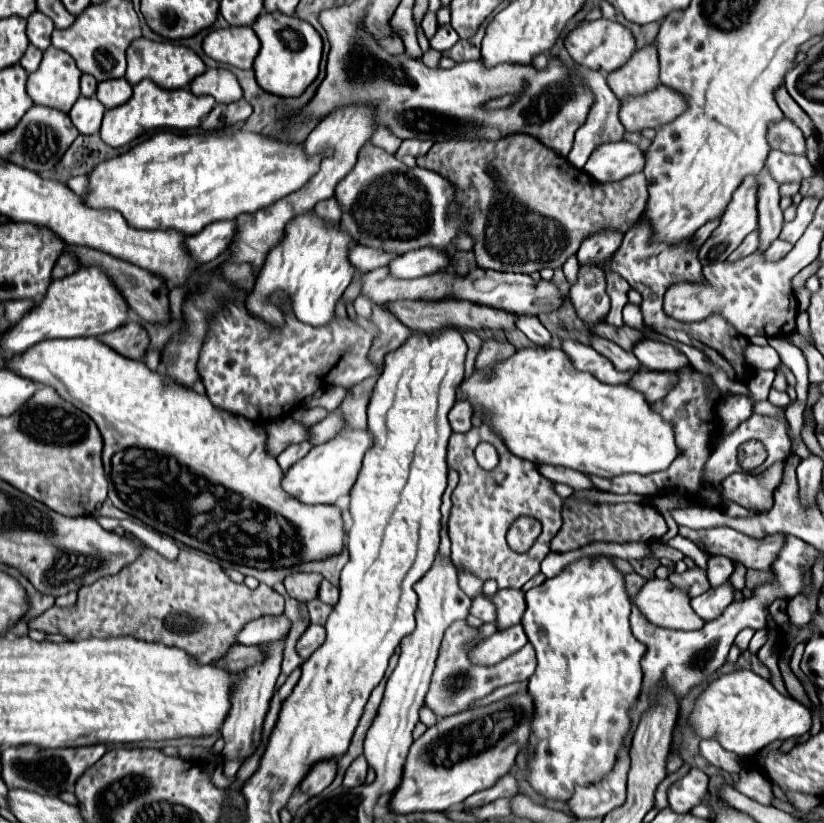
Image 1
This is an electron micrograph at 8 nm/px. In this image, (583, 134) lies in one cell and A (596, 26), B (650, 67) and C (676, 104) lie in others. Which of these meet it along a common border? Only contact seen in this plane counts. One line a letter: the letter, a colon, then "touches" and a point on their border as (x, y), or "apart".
A: touches (584, 66)
B: touches (610, 87)
C: touches (618, 117)

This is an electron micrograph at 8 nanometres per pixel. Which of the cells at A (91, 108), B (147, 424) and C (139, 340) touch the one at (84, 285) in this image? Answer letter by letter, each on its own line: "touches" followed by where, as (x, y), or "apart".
A: apart
B: touches (49, 339)
C: touches (114, 330)

